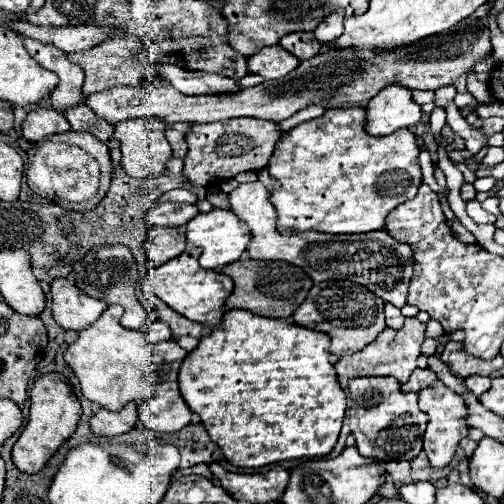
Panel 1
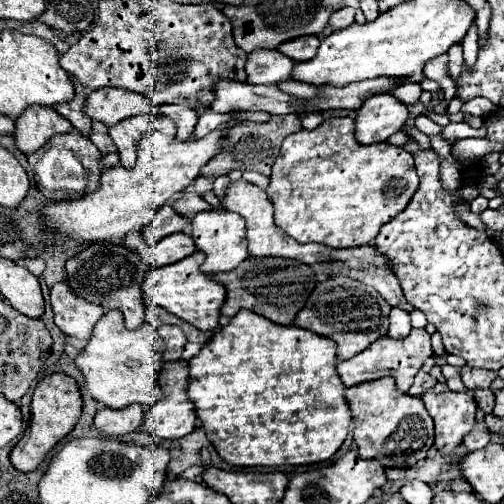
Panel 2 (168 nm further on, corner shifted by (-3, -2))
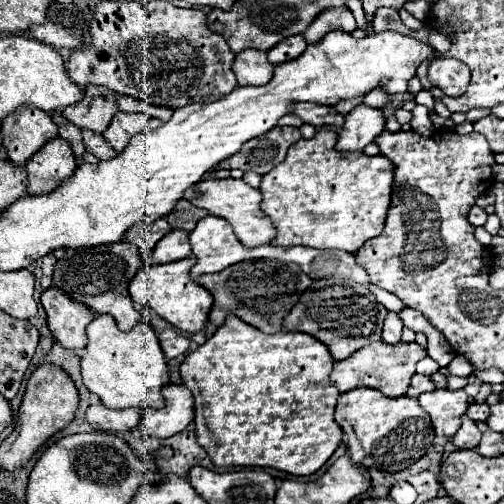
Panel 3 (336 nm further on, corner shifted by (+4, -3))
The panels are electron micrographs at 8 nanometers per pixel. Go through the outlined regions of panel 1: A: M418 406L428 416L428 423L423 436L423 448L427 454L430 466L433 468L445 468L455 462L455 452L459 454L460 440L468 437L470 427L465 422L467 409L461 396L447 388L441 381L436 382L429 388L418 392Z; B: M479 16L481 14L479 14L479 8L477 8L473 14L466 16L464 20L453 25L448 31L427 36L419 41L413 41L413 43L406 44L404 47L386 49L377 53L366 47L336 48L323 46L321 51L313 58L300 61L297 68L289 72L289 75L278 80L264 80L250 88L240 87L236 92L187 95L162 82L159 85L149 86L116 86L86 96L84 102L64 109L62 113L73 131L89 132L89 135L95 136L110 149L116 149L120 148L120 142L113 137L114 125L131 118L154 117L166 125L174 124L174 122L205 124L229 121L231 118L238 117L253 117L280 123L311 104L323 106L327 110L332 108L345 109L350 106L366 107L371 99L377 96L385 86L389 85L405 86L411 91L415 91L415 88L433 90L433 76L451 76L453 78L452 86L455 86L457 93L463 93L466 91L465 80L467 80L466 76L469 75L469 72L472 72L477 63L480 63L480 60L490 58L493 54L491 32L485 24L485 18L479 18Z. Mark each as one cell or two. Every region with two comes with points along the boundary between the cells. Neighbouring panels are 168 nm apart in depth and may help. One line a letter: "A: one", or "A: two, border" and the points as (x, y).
A: one
B: two, border (83, 103), (86, 103), (98, 115), (113, 125)

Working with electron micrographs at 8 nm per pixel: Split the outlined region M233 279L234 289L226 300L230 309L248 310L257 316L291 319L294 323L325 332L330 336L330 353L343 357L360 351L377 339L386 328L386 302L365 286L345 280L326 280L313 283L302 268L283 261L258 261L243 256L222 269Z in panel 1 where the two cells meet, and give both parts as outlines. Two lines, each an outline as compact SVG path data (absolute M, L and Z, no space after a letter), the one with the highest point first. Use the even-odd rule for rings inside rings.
M246 255L232 264L226 264L222 272L230 276L234 283L233 292L226 300L227 308L248 310L257 316L273 319L291 319L313 286L310 276L297 265L252 260Z
M326 280L313 283L305 301L295 310L291 320L304 328L325 332L331 340L330 353L343 357L360 351L385 330L385 304L382 298L365 286L345 280Z

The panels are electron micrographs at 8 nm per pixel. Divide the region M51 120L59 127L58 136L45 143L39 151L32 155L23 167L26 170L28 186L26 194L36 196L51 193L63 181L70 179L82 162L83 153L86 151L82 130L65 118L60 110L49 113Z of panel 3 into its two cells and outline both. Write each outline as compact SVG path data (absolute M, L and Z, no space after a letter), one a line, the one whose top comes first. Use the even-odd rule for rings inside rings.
M60 110L52 111L49 114L51 120L59 127L58 136L66 139L66 141L70 143L78 163L82 162L83 153L85 153L86 147L84 145L80 127L77 127L77 125L65 118Z
M59 136L51 139L23 167L28 178L26 194L51 193L75 174L78 164L73 148L66 139Z

